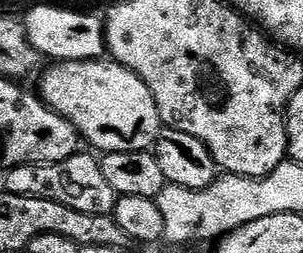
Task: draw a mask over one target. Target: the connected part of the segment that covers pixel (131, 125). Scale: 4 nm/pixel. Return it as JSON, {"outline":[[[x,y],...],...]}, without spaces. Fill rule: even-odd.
{"outline":[[[108,58],[53,63],[43,69],[38,96],[66,118],[80,133],[83,143],[100,154],[146,152],[160,137],[162,125],[154,94],[138,74]]]}

